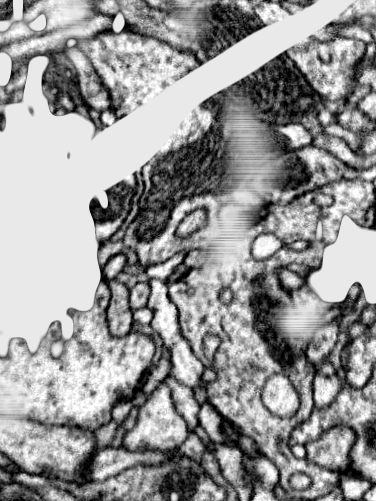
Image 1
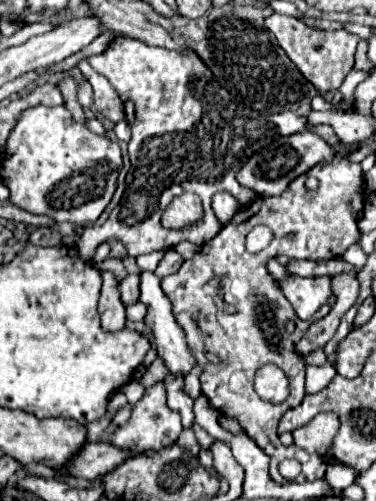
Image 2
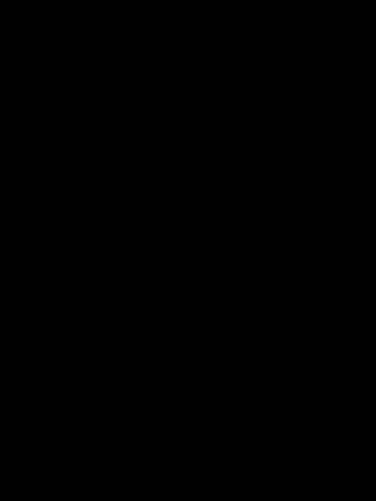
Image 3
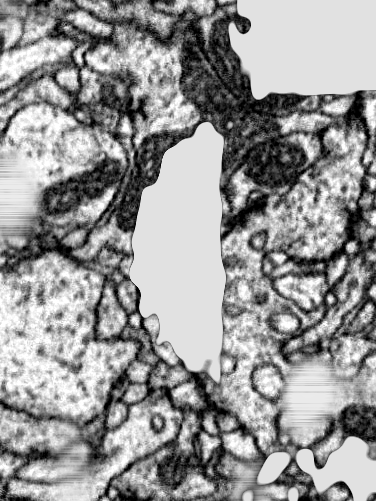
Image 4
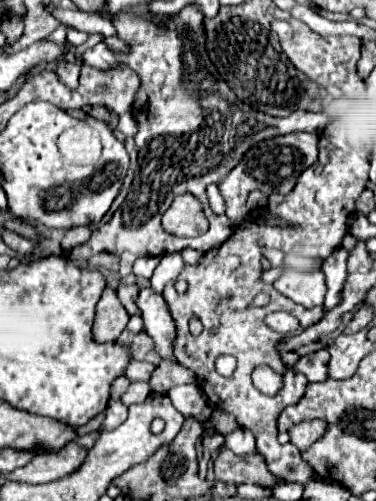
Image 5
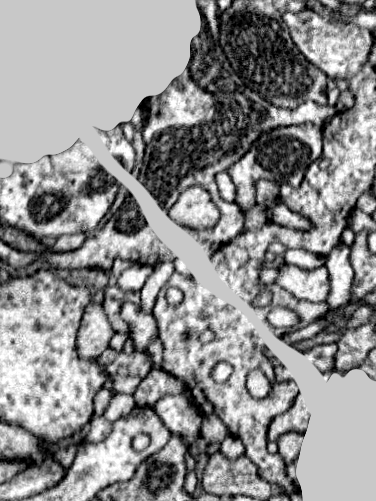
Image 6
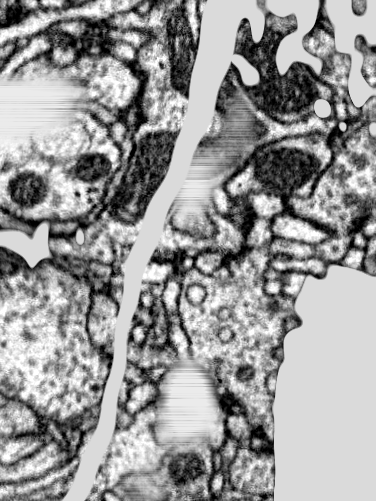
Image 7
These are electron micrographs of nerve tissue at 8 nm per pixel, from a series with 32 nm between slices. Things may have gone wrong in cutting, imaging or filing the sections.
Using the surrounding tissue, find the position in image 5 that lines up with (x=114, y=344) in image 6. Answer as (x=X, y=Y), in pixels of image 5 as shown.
(x=130, y=330)

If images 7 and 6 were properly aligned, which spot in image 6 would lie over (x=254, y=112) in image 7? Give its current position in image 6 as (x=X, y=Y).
(x=248, y=96)

